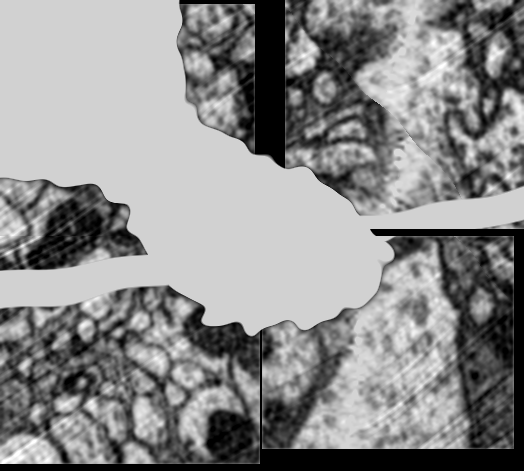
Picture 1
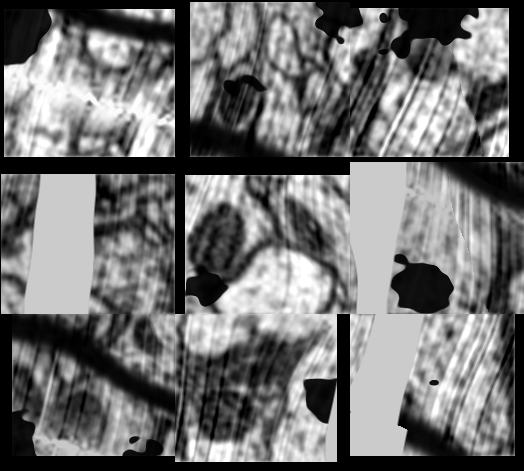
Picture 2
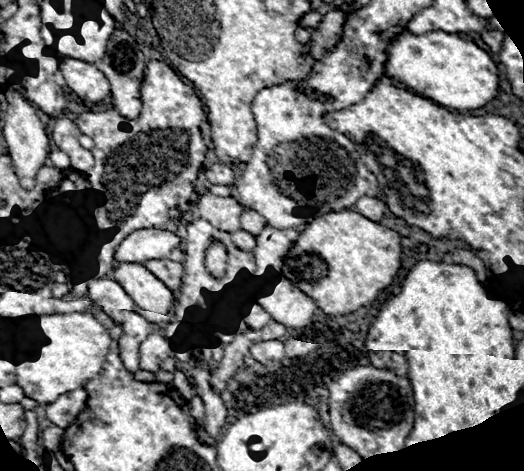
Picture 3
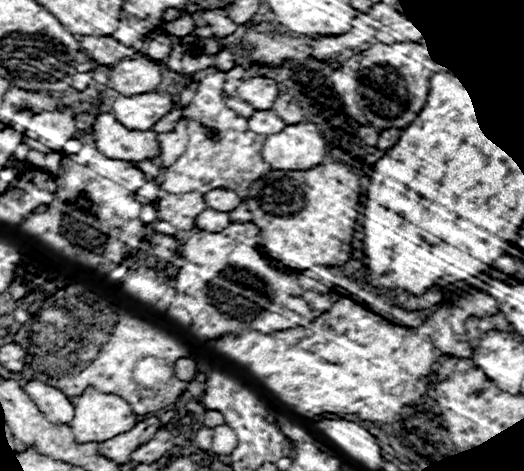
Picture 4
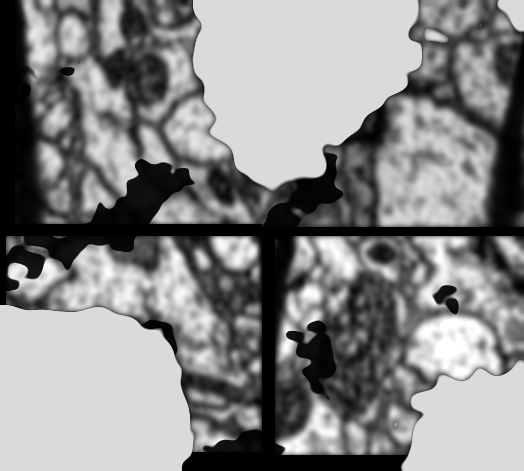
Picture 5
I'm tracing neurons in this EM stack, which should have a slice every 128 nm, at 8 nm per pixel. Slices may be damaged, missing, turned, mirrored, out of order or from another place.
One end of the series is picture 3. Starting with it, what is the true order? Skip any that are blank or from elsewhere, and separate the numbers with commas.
3, 4, 2, 5, 1

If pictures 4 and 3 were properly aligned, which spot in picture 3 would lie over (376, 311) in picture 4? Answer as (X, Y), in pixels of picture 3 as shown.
(435, 221)

